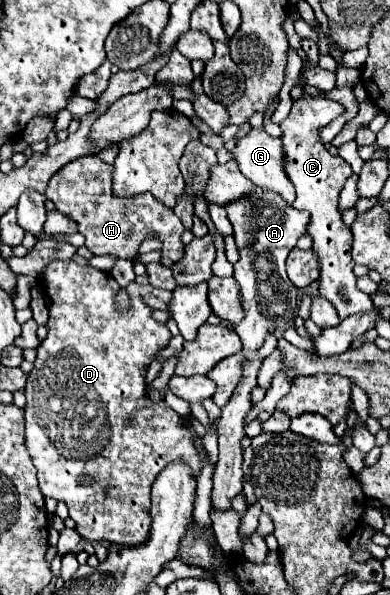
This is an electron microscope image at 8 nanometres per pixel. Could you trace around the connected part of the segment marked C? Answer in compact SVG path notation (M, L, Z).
M307 95L293 99L293 107L289 117L285 117L281 125L281 141L283 141L283 169L287 169L287 177L295 185L297 197L293 207L309 211L311 225L307 225L307 235L313 239L313 253L319 259L321 275L319 275L319 293L333 303L339 313L339 319L345 319L353 313L367 313L373 309L369 295L357 289L357 277L353 273L353 259L351 259L351 229L343 223L339 211L339 193L347 177L353 175L349 163L339 155L331 155L325 145L321 143L319 131L329 125L335 117L343 115L345 109L341 103L327 99L325 95Z

